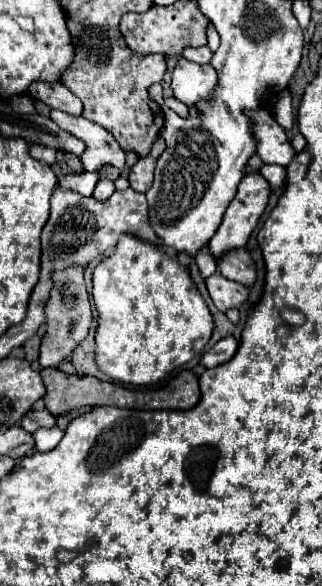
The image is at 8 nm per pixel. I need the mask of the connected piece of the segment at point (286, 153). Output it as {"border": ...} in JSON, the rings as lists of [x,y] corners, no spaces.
{"border":[[[268,108],[250,112],[250,118],[254,118],[254,134],[258,142],[256,154],[262,158],[262,162],[288,166],[296,152],[288,142],[286,130],[272,118]]]}

